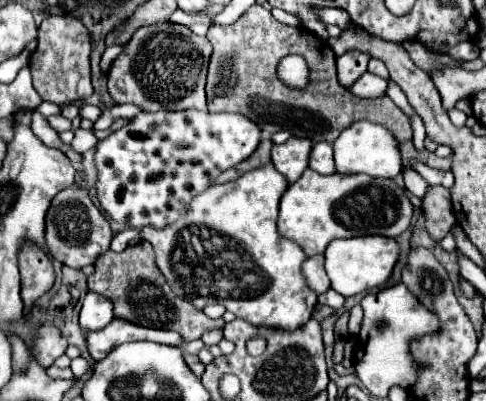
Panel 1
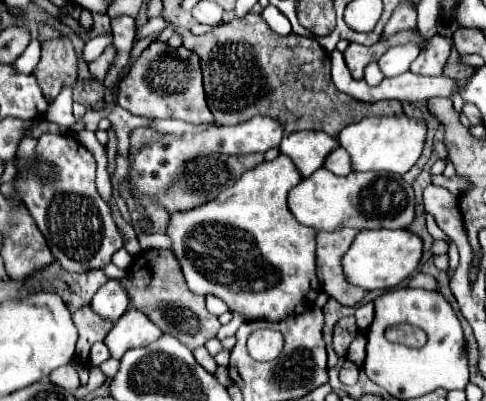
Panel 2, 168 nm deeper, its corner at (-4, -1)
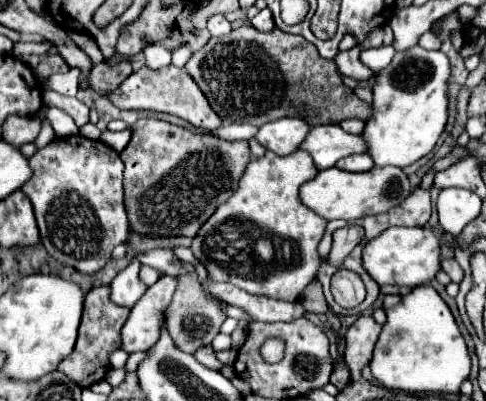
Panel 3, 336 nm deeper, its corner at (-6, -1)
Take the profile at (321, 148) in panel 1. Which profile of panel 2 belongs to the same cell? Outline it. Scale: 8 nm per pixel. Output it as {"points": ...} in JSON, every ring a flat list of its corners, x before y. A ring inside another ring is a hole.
{"points":[[337,148,333,150,333,154,329,154,329,158,323,164,327,170,331,170,337,176,347,176,353,172,353,164,351,164,351,156,347,154,345,148]]}

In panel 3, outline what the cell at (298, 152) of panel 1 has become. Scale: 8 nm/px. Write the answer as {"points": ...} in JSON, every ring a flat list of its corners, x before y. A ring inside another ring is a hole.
{"points":[[327,124,313,126,311,134,307,134,305,142,301,142,299,150,311,154,317,170,325,170,349,154,365,152,365,142,361,136,347,134,339,124]]}

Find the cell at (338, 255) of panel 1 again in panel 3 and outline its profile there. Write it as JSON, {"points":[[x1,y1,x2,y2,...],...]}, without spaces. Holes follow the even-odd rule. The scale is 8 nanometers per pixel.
{"points":[[387,228,363,246,361,264,365,272,379,284,419,286,427,284,439,272,439,240,429,228]]}

